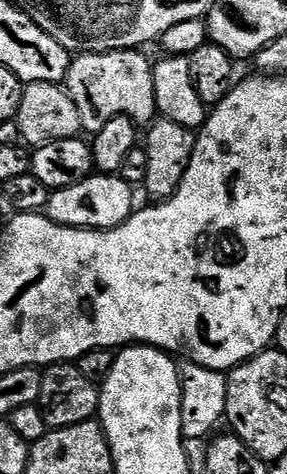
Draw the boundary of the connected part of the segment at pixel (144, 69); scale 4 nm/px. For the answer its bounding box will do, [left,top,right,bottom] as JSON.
[63,48,158,133]

